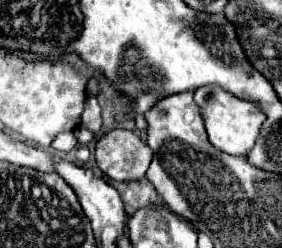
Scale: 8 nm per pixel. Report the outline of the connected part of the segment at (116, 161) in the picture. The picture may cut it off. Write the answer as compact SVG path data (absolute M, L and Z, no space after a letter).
M112 129L98 139L96 161L110 179L134 181L146 175L152 161L152 149L134 131Z

